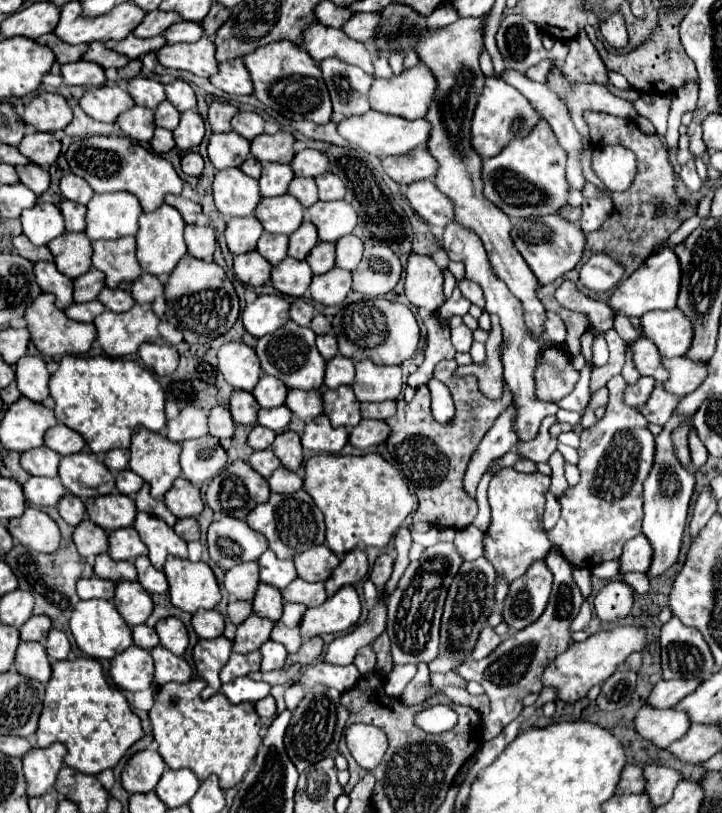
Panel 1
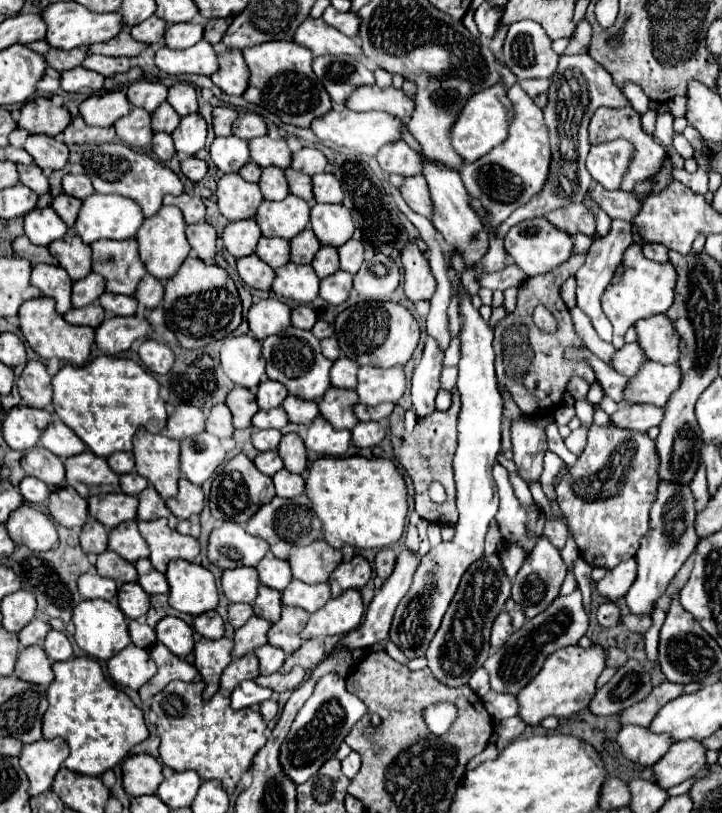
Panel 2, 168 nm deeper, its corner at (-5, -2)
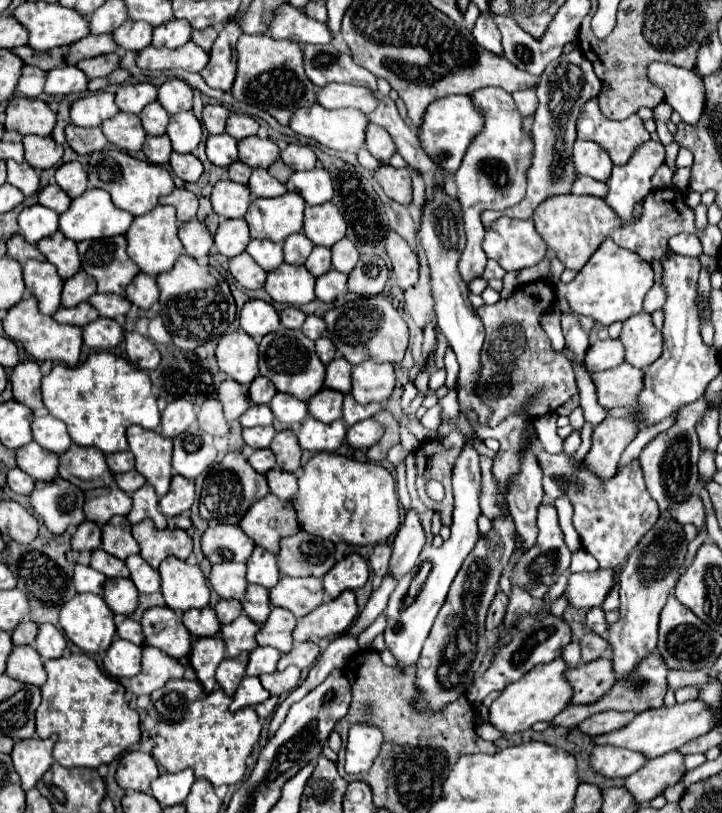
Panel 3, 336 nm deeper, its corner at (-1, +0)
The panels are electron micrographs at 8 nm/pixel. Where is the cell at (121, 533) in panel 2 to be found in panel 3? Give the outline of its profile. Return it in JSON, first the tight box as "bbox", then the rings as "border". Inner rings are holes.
{"bbox":[102,516,140,560],"border":[[[114,516],[106,526],[102,526],[102,548],[120,560],[140,552],[138,542],[132,536],[132,524],[126,516]]]}

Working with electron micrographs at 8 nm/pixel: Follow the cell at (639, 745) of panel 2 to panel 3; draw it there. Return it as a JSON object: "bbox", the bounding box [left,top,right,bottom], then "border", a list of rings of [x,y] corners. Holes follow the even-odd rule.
{"bbox":[590,746,648,778],"border":[[[596,746],[590,758],[590,764],[608,778],[626,778],[640,770],[648,758],[640,752],[630,752],[628,748],[616,748],[616,746]]]}

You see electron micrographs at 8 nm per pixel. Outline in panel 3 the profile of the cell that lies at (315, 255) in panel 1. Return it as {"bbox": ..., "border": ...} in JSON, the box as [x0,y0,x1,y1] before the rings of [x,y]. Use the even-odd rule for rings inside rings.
{"bbox":[306,246,332,276],"border":[[[314,246],[312,254],[306,260],[306,268],[314,274],[314,276],[322,276],[324,272],[328,272],[332,268],[332,260],[330,260],[332,252],[330,248],[322,248],[322,246]]]}

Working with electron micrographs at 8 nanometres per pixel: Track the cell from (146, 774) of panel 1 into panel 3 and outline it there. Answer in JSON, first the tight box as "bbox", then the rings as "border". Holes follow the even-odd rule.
{"bbox":[116,752,158,792],"border":[[[126,752],[116,770],[116,782],[124,790],[150,792],[150,782],[158,776],[158,766],[154,758],[144,752]]]}

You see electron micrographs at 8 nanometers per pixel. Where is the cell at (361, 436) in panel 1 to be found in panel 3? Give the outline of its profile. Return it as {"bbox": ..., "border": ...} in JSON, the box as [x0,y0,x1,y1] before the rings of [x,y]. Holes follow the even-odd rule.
{"bbox":[346,418,384,448],"border":[[[368,418],[368,420],[354,424],[348,430],[346,440],[352,448],[370,448],[382,438],[382,434],[384,434],[384,428],[374,418]]]}

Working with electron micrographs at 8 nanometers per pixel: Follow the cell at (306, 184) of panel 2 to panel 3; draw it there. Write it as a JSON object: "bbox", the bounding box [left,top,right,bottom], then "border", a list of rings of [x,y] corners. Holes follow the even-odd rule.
{"bbox":[268,160,294,184],"border":[[[276,160],[276,162],[268,168],[268,172],[270,172],[276,180],[280,180],[282,184],[286,184],[286,180],[294,174],[294,172],[292,172],[292,170],[282,162],[282,160]]]}

